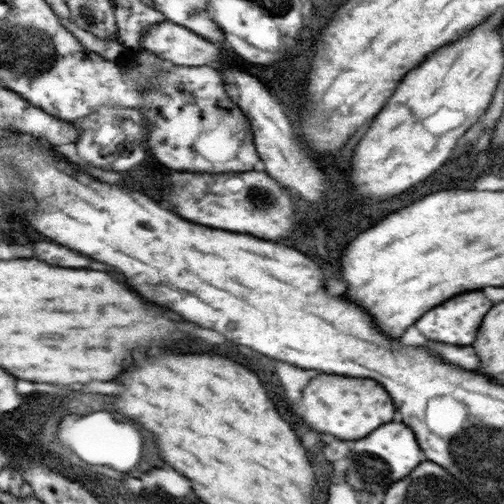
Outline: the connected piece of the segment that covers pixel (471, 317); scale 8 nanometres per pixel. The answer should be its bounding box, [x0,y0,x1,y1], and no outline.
[414,292,492,346]

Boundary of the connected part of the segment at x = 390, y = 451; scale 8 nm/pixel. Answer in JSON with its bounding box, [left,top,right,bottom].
[344,422,426,498]

